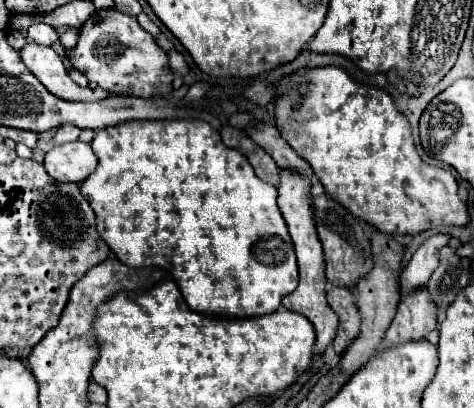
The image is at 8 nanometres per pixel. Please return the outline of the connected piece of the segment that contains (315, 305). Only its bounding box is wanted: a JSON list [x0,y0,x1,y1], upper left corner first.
[279,170,337,356]

